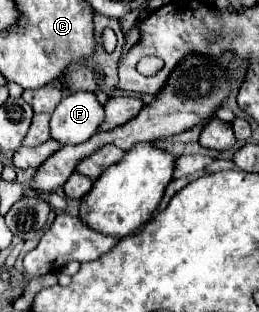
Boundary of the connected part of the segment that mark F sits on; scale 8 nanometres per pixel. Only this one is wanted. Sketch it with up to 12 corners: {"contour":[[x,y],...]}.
{"contour":[[93,92],[65,94],[51,138],[87,142],[105,120]]}

